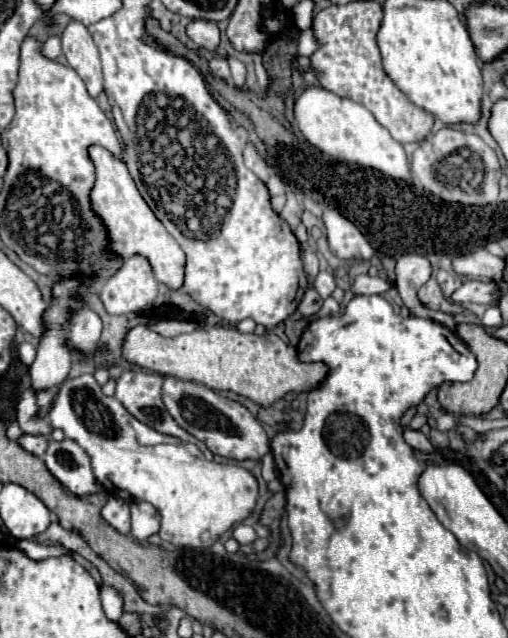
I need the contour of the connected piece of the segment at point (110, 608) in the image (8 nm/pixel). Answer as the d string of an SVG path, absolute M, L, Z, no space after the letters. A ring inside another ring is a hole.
M101 583L101 601L103 601L105 615L111 621L119 621L119 617L123 615L123 595L121 595L121 591L115 589L113 585Z

